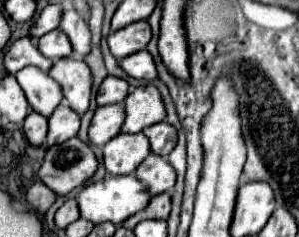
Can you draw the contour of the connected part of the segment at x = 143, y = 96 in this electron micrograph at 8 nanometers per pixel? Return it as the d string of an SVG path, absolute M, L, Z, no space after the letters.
M153 85L135 87L127 95L123 105L125 105L125 121L121 133L139 133L145 127L165 119L165 107L161 95Z

